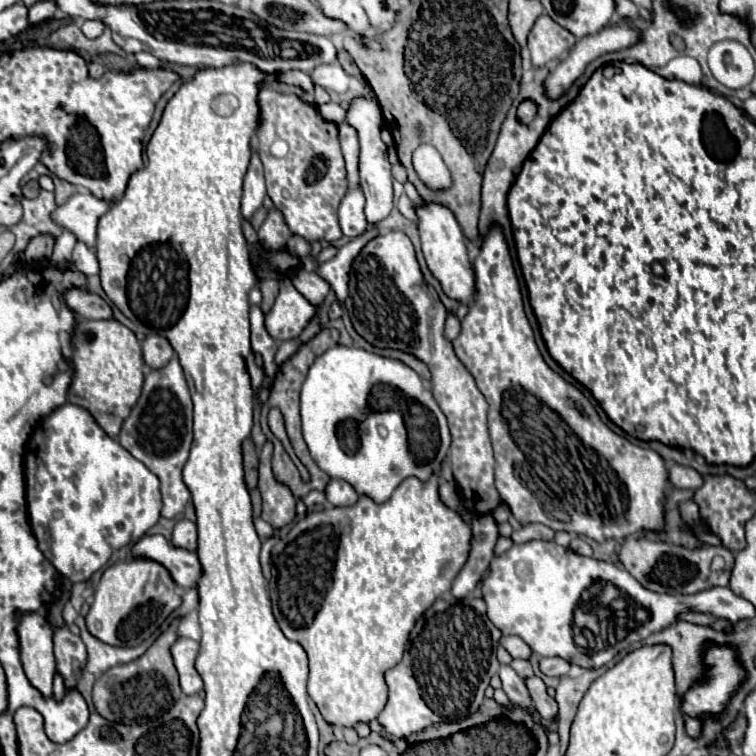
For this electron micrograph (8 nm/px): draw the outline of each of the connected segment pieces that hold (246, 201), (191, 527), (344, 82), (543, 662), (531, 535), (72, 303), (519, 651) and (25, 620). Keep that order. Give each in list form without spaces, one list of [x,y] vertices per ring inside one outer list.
[[[254,147],[254,155],[250,161],[248,173],[244,177],[244,191],[242,191],[242,217],[246,221],[250,221],[252,215],[262,207],[264,197],[266,197],[266,187],[264,187],[262,163],[260,163],[256,147]]]
[[[188,519],[178,521],[174,527],[172,545],[186,549],[186,551],[196,551],[196,525]]]
[[[338,63],[314,67],[310,71],[310,79],[312,79],[314,85],[320,85],[328,91],[338,91],[338,93],[344,93],[348,89],[348,81],[350,81],[346,71]]]
[[[540,657],[540,671],[548,677],[564,677],[568,669],[570,669],[570,663],[560,657],[552,657],[552,659]]]
[[[540,523],[524,525],[520,531],[512,533],[512,541],[514,543],[526,543],[526,541],[532,541],[532,539],[546,539],[546,541],[550,541],[552,537],[554,537],[554,531],[550,527],[540,525]]]
[[[70,289],[66,293],[66,303],[68,307],[86,319],[114,319],[112,307],[98,295],[82,289]]]
[[[502,637],[500,645],[514,657],[514,659],[528,659],[532,657],[532,649],[520,637]]]
[[[42,613],[20,615],[18,637],[20,637],[20,655],[22,667],[28,681],[48,699],[52,697],[52,681],[56,675],[54,659],[54,629]]]

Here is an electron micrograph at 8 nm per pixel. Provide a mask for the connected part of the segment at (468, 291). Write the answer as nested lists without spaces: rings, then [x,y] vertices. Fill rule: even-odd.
[[[424,201],[422,205],[416,205],[416,215],[418,215],[418,231],[420,231],[420,241],[422,241],[422,253],[426,259],[428,269],[432,275],[440,281],[444,293],[452,299],[458,299],[462,303],[468,303],[474,299],[474,271],[468,261],[466,253],[466,243],[460,225],[456,223],[456,217],[448,207],[436,201]]]

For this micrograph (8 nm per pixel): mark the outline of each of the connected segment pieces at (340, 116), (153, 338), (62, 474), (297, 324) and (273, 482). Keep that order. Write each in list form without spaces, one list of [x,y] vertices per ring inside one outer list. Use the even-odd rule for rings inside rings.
[[[338,103],[318,105],[318,113],[320,113],[324,119],[328,119],[328,121],[332,121],[332,123],[336,123],[336,125],[340,125],[340,123],[344,121],[344,109],[342,109]]]
[[[156,333],[148,335],[142,341],[142,351],[144,351],[146,365],[150,365],[152,369],[164,367],[172,359],[172,355],[174,355],[174,349],[168,343],[168,339],[164,339],[162,335],[156,335]]]
[[[72,403],[54,409],[54,413],[50,413],[32,433],[26,447],[26,501],[38,549],[60,575],[68,577],[72,583],[88,581],[92,573],[106,565],[114,551],[136,543],[158,523],[162,509],[158,477],[150,473],[144,463],[134,459],[118,441],[110,439],[86,409]]]
[[[280,277],[280,295],[276,297],[274,307],[266,315],[266,329],[272,339],[296,339],[318,311],[320,305],[308,303],[308,299],[304,299],[304,295],[294,289],[288,277]]]
[[[266,441],[266,445],[262,447],[260,451],[260,465],[258,465],[258,489],[260,489],[260,495],[262,495],[262,519],[268,521],[272,527],[280,529],[284,525],[288,525],[294,515],[296,515],[296,497],[292,495],[290,487],[280,483],[274,473],[272,473],[272,467],[270,467],[270,459],[272,459],[272,443]]]

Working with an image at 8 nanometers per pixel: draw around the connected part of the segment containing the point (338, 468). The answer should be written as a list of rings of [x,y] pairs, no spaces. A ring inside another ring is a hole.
[[[336,345],[314,361],[302,385],[300,415],[304,441],[318,467],[326,471],[332,479],[344,479],[360,495],[368,495],[374,503],[388,501],[392,491],[406,477],[428,481],[432,475],[440,475],[442,463],[448,457],[448,449],[452,443],[446,417],[434,401],[432,393],[422,387],[416,371],[400,361],[378,357],[356,347]],[[380,385],[394,387],[404,397],[420,403],[422,407],[428,407],[436,415],[440,429],[440,447],[436,459],[426,467],[416,467],[414,459],[408,455],[404,415],[396,409],[380,409],[380,405],[372,407],[372,399],[380,397]]]

